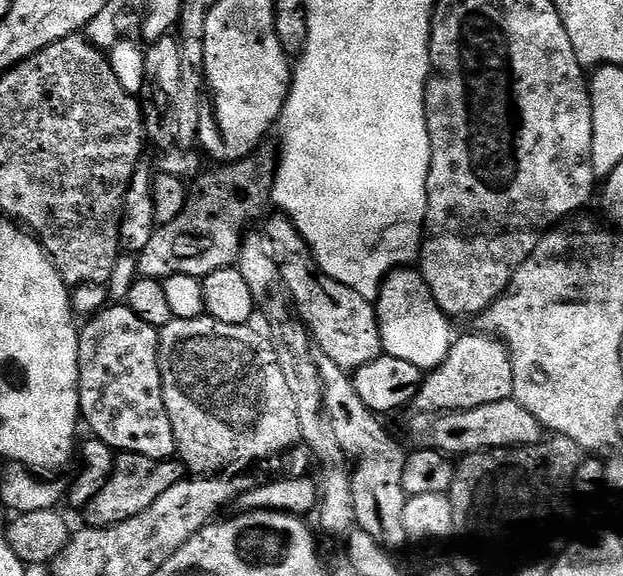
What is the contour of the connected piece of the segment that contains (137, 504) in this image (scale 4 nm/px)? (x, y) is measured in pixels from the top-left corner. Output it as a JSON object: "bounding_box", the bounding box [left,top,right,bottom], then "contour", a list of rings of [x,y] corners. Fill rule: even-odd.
{"bounding_box":[81,452,185,528],"contour":[[[120,452],[115,457],[113,474],[109,482],[87,503],[82,509],[81,516],[84,516],[86,527],[105,528],[112,527],[117,523],[123,523],[141,514],[142,511],[153,506],[161,494],[167,490],[173,490],[177,482],[185,478],[185,469],[178,459],[158,460],[157,458],[145,458],[145,454],[133,454],[132,452]]]}

